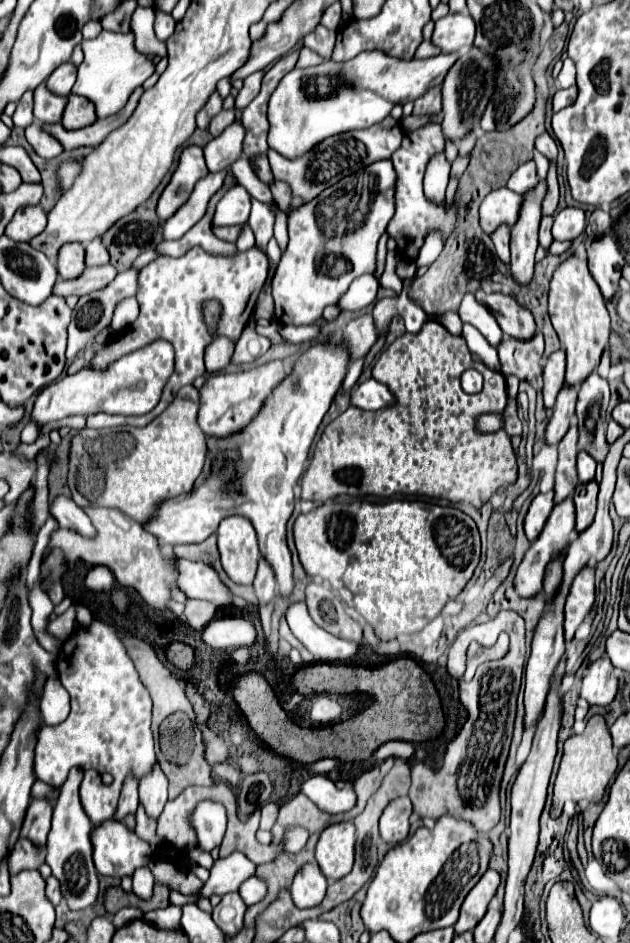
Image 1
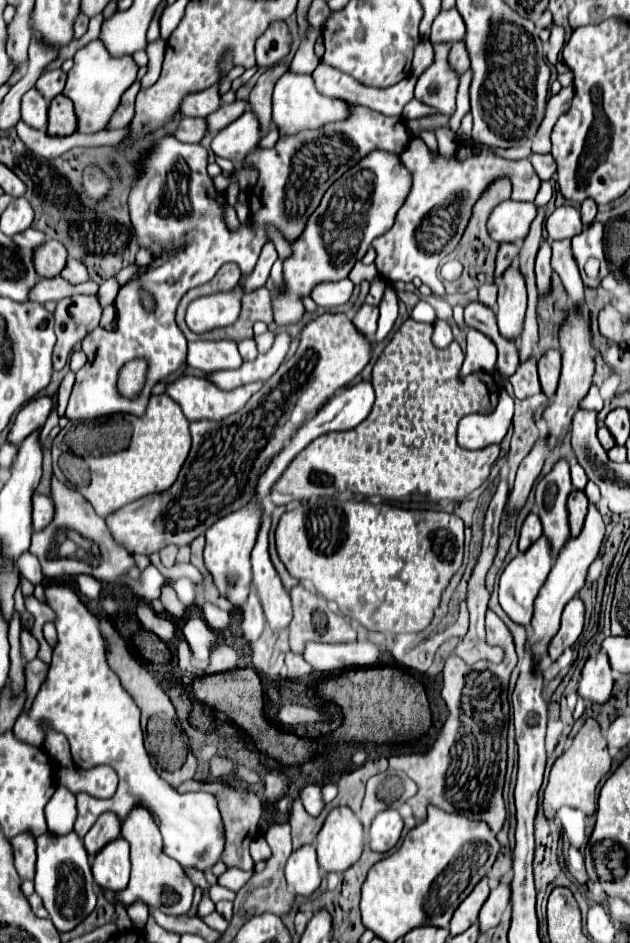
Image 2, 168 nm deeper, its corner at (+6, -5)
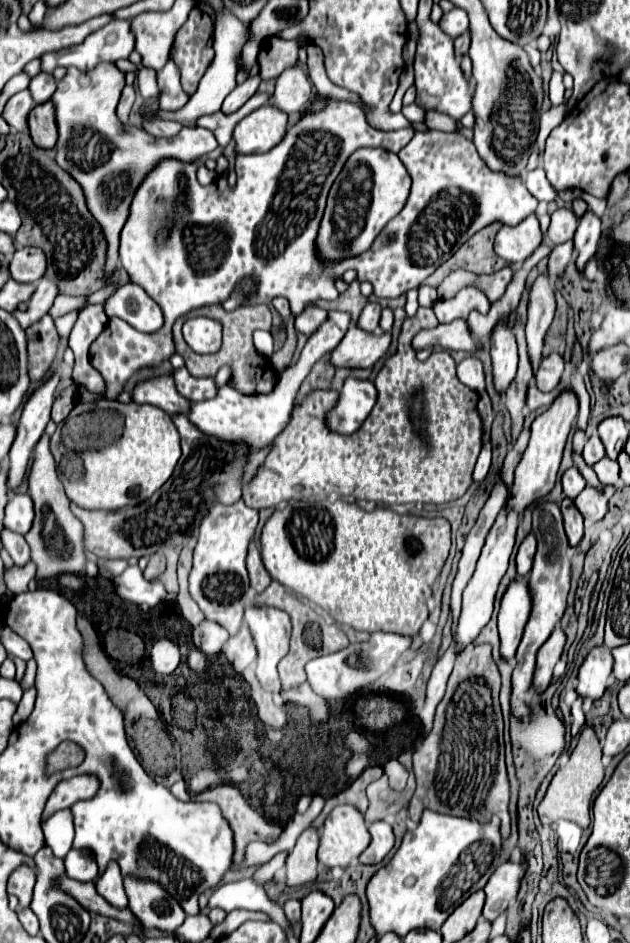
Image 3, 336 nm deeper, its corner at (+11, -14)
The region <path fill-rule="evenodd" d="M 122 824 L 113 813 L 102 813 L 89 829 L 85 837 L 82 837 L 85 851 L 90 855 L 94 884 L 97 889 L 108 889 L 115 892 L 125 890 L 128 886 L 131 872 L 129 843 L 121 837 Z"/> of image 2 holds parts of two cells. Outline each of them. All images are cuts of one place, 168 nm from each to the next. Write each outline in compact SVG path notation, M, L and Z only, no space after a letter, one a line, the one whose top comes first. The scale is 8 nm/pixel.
M110 812L102 813L93 827L85 834L85 837L82 837L85 851L90 855L90 858L94 858L102 846L118 839L121 836L121 829L122 824L116 815Z
M123 837L102 846L91 859L94 884L97 889L115 892L125 890L131 872L129 843Z

